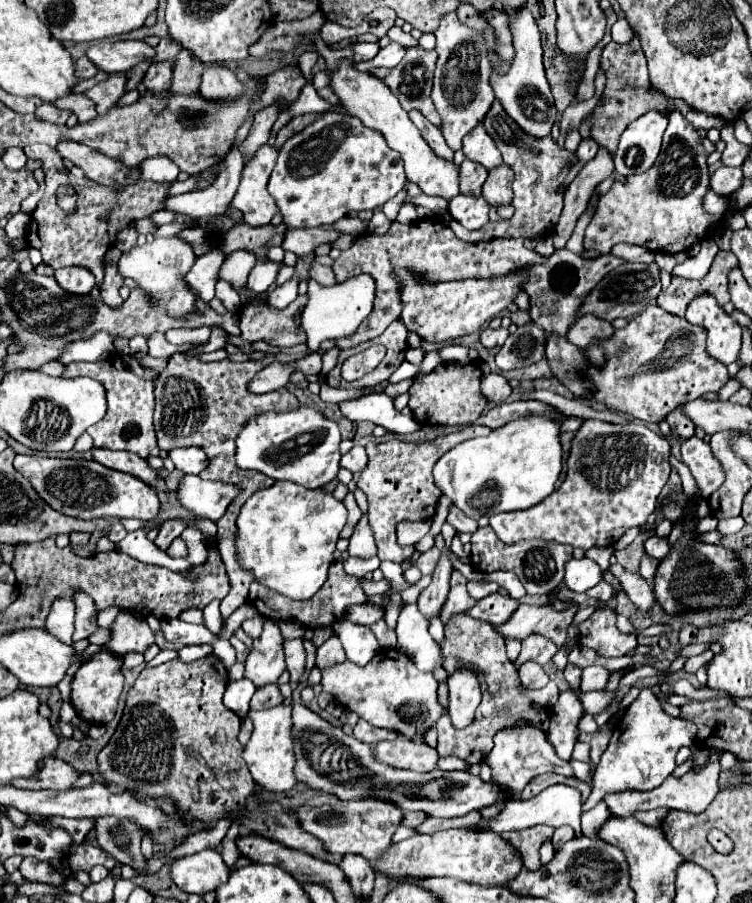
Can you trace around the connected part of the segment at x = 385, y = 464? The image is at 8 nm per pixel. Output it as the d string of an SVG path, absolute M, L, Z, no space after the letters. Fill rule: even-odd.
M465 425L459 427L451 433L445 433L437 439L423 441L423 443L403 443L397 439L385 441L385 443L367 443L367 455L369 463L367 469L361 473L359 479L359 489L367 495L369 501L369 525L373 527L375 533L375 543L377 543L377 557L401 563L409 559L415 553L415 547L401 547L397 545L395 537L395 527L401 521L425 521L435 515L435 503L441 497L441 491L433 483L431 469L435 461L449 449L453 449L457 443L479 437L479 435L489 435L491 429L483 425Z

